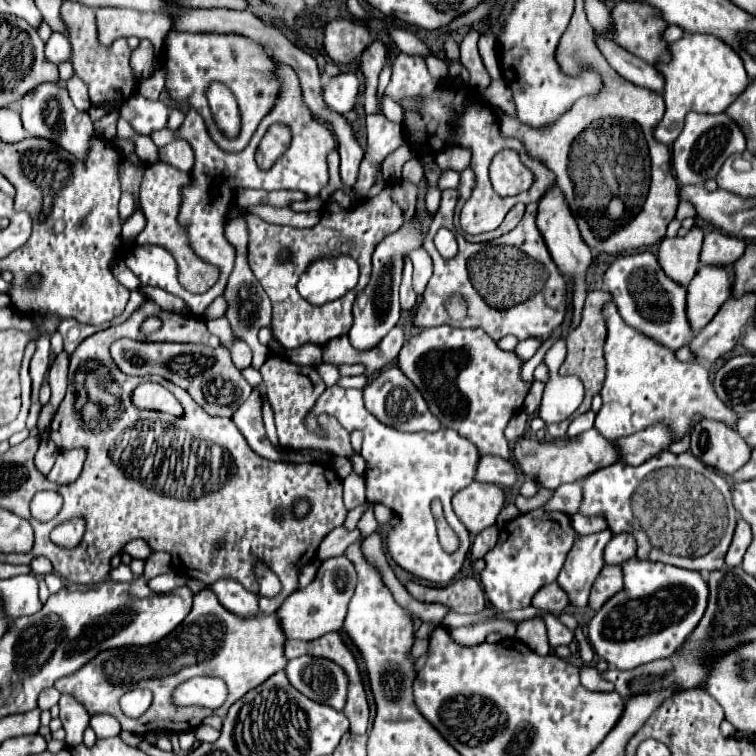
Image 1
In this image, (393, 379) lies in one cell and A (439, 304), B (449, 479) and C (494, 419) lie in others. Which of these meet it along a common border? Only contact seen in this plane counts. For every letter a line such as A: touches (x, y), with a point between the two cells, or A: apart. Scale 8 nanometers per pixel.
A: apart
B: touches (387, 424)
C: touches (420, 394)

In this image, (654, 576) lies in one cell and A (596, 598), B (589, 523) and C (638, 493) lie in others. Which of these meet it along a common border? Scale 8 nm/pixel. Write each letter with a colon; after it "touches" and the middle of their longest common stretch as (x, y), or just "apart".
A: touches (616, 593)
B: apart
C: touches (671, 564)

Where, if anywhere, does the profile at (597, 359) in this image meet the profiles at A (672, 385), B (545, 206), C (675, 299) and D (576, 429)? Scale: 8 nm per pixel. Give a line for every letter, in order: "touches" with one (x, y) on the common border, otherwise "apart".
A: touches (603, 344)
B: touches (581, 311)
C: touches (608, 293)
D: touches (572, 420)

